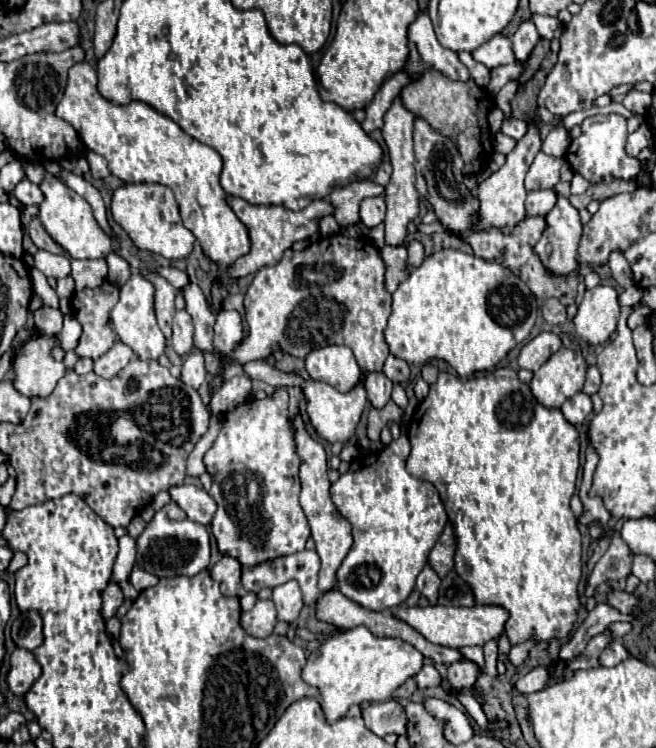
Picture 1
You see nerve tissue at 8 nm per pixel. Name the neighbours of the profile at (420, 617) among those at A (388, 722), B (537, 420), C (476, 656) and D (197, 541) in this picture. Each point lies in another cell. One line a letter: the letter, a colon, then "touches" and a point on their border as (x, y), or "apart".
A: apart
B: touches (501, 607)
C: touches (470, 645)
D: apart

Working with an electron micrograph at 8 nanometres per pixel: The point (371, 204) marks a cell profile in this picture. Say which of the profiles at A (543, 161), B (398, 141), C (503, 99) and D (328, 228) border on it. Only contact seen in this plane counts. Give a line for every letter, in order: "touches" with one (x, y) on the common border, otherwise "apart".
A: apart
B: touches (386, 207)
C: apart
D: apart

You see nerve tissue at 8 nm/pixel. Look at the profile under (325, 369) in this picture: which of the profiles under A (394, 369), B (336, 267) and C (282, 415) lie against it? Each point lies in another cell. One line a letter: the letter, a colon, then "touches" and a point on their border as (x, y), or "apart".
A: apart
B: touches (339, 344)
C: apart

